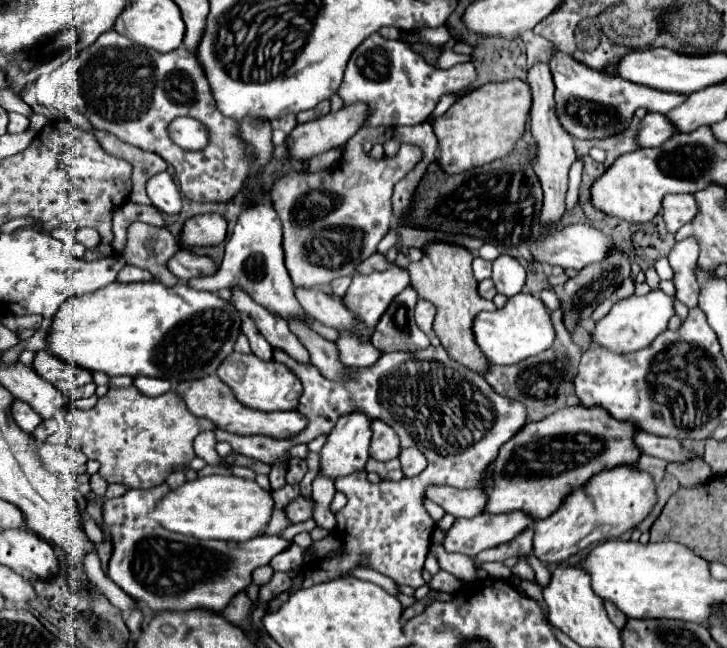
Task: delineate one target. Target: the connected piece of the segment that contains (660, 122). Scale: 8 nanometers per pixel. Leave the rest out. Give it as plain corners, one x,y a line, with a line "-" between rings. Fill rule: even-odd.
649,112
639,124
637,144
641,148
657,148
657,146
663,146
665,140
671,138
673,134
675,134
675,128
663,114

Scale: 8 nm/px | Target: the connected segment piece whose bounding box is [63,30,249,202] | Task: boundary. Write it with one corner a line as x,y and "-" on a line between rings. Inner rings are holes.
109,30
91,48
79,52
77,60
77,80
63,92
95,128
107,130
141,150
159,154
175,168
179,188
189,200
229,202
239,194
249,160
241,140
235,136
237,122
217,110
205,72
191,52
177,48
159,54
-
179,116
195,118
207,126
207,148
185,150
169,138
167,126

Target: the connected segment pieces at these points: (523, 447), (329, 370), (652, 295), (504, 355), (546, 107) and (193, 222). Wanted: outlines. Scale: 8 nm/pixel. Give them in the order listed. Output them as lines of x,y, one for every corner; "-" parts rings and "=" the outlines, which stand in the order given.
571,406
547,416
545,420
527,424
525,428
521,428
521,432
517,432
509,442
501,446
497,460
489,466
485,474
485,494
489,496
485,512
499,514
499,512
523,510
535,516
535,520
551,516
573,490
583,488
589,482
589,478
593,478
595,474
623,464
635,466
641,456
641,450
635,444
637,432
639,428
635,424
619,422
599,406
591,406
591,408
=
291,320
289,322
289,328
291,332
295,332
295,336
299,338
299,342
307,348
309,352
309,358
311,362
315,362
315,366
327,376
327,378
333,378
333,380
339,380
339,376
343,374
343,364
339,362
339,356
337,356
337,350
335,350
335,344
325,340
323,336
311,332
303,322
299,320
=
651,290
645,296
629,296
613,304
611,312
597,322
595,332
591,334
591,342
603,348
609,348
611,352
617,352
617,354
647,348
655,340
655,336
667,330
667,322
673,314
675,314
673,298
667,296
663,290
=
517,294
507,300
505,308
495,312
481,312
473,324
475,340
491,364
519,364
539,352
547,350
555,340
551,314
533,294
=
535,64
529,70
527,84
531,88
533,104
529,112
529,128
537,144
537,160
535,160
535,174
539,176
541,188
545,192
543,200
543,212
541,212
541,222
543,226
549,226
551,222
559,220
565,212
565,194
567,194
567,174
571,164
575,162
575,150
573,150
573,138
571,134
559,124
559,118
555,114
555,100
553,100
553,80
547,64
=
199,214
185,222
181,242
187,246
217,246
227,236
227,220
221,214

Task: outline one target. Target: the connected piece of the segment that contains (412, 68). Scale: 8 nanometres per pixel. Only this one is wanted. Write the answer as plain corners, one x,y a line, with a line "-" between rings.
375,32
351,54
339,94
345,104
365,102
371,106
371,116
365,126
413,126
427,120
443,94
459,94
475,80
477,70
471,62
439,70
429,66
423,56
409,48
409,44
401,40
385,40

